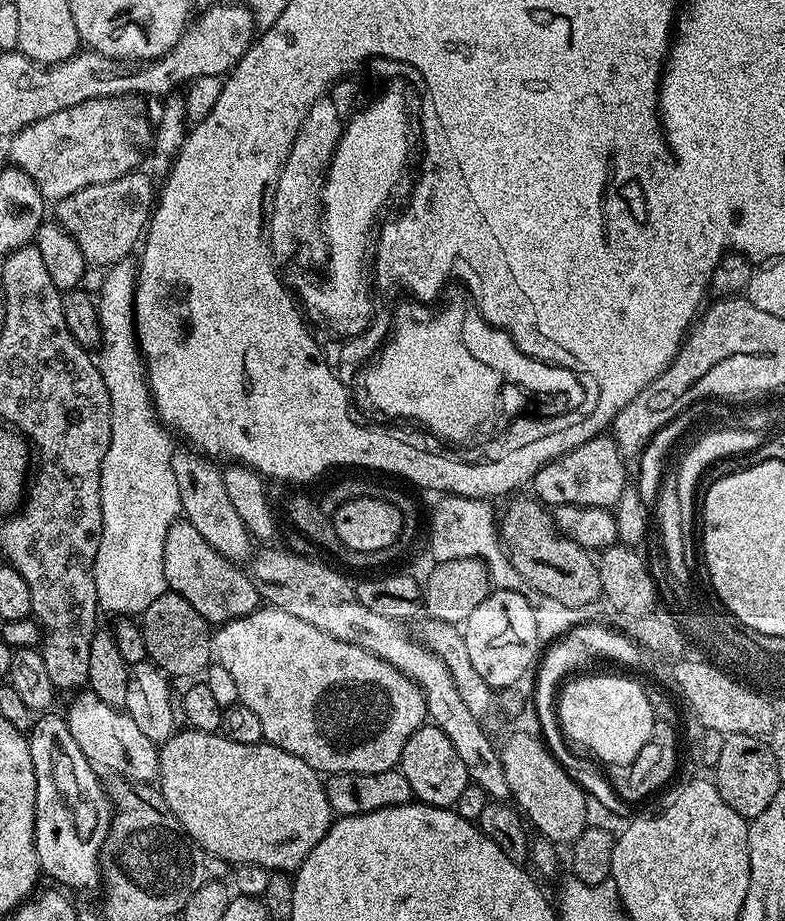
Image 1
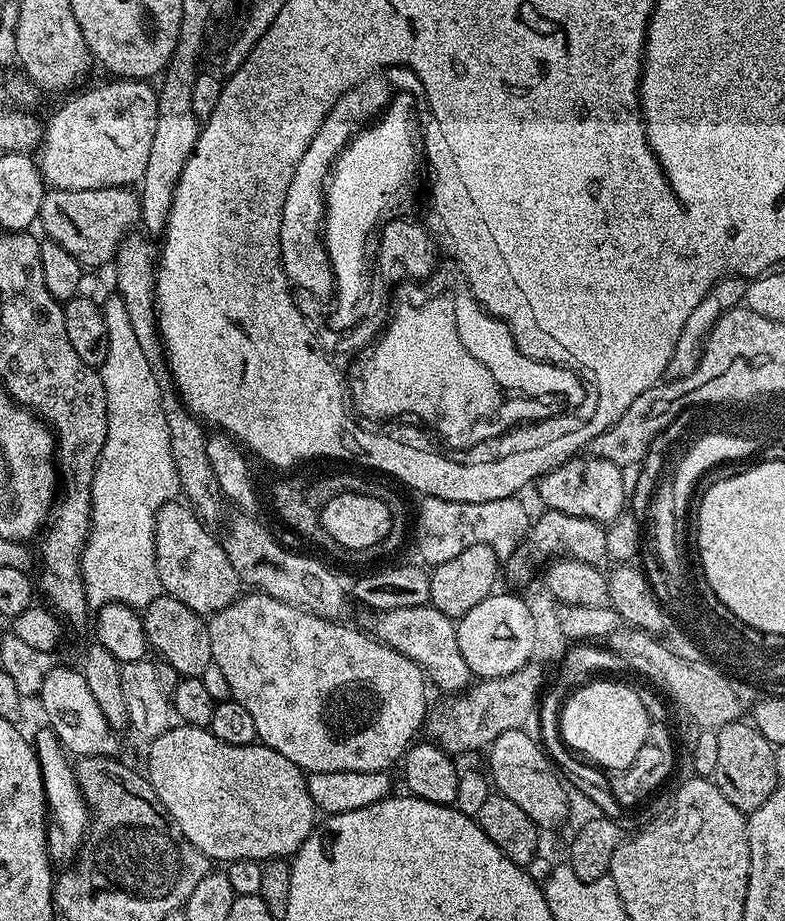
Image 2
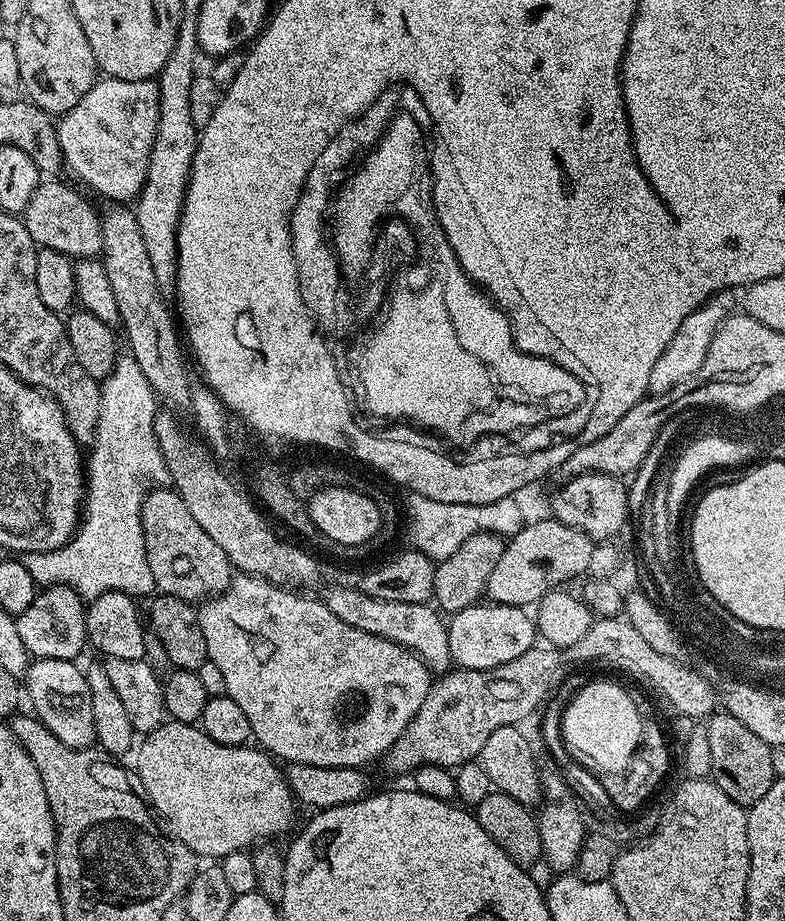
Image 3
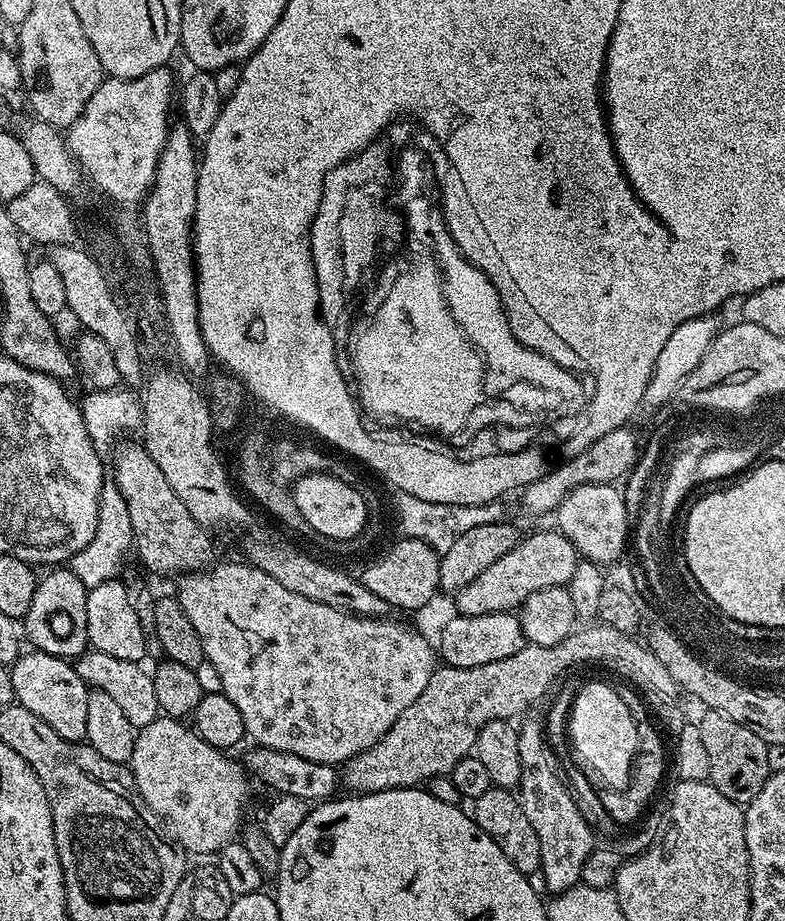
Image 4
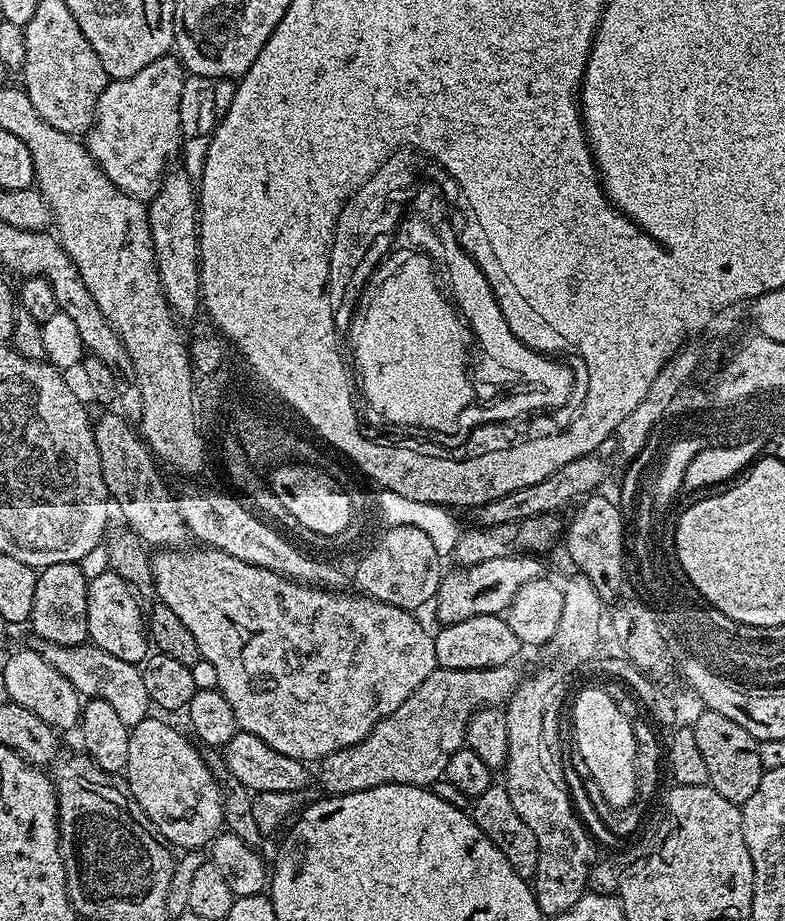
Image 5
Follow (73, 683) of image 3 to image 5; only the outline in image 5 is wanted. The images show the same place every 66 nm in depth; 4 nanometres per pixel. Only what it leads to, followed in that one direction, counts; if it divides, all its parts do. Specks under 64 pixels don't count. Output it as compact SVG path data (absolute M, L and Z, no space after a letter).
M31 647L16 652L2 668L2 674L6 678L6 690L9 701L18 706L26 706L33 714L38 714L42 722L46 722L51 728L63 730L63 728L75 729L80 723L82 711L82 697L76 692L74 686L46 658L42 658Z

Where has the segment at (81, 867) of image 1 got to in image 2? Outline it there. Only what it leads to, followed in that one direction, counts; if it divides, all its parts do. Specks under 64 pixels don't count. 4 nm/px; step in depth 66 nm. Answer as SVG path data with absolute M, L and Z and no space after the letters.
M41 728L36 740L34 736L34 747L44 779L44 797L48 803L48 854L53 861L68 862L75 857L90 827L90 809L84 800L84 793L76 782L74 764L69 753L64 751L64 743L57 738L51 728Z

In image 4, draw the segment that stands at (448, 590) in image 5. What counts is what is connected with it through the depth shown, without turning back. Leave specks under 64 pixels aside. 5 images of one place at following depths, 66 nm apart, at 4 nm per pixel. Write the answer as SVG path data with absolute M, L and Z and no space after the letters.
M558 530L552 532L532 532L525 535L514 546L498 558L498 562L490 562L490 567L482 570L470 586L455 593L455 611L462 616L477 616L478 614L494 614L495 612L512 612L538 590L547 588L562 588L572 581L572 575L578 563L576 547Z

